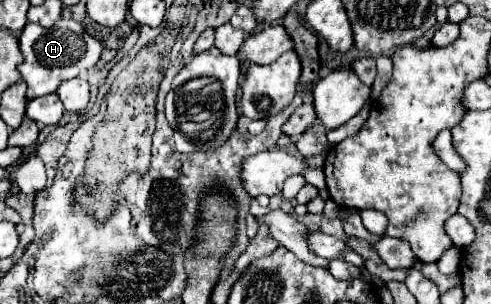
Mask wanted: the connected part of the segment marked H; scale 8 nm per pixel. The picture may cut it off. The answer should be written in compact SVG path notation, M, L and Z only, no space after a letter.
M58 19L50 29L44 29L36 23L28 23L18 37L18 45L24 55L24 63L18 67L18 71L28 85L28 99L54 93L60 81L78 77L82 69L92 69L102 53L102 43L88 35L84 27L74 19Z

